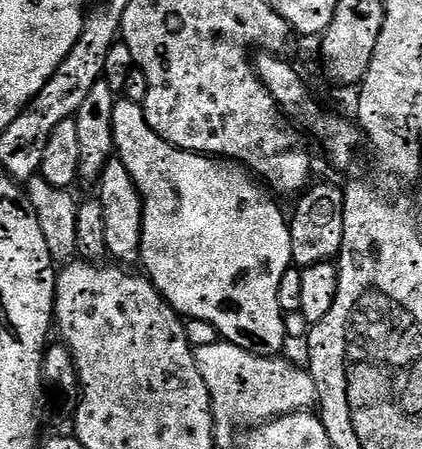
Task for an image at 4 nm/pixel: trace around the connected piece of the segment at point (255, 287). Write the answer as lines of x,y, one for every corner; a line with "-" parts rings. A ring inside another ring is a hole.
125,97
117,100
115,105
113,132
114,151
116,152
117,160
125,164
126,169
130,173
130,179
134,179
134,183
138,187
140,198
144,204
139,264
142,266
146,276
154,283
156,290
176,308
176,312
180,314
181,318
202,319
206,323
210,323
216,329
217,334
223,340
229,341
230,344
242,347
259,357
281,356
285,352
283,350
284,341
286,342
288,332
284,326
286,314
278,303
278,287
282,287
282,275
286,275
286,271
293,268
294,265
291,255
290,221
286,213
284,217
283,211
280,210
279,203
281,204
281,202
253,174
249,173
243,165
238,164
236,161
229,161
227,158
213,158
207,154
187,152
185,149
178,149
173,147
172,144
166,143
146,123
143,106
136,102
131,102

